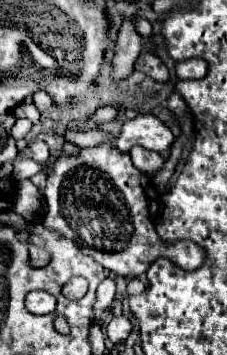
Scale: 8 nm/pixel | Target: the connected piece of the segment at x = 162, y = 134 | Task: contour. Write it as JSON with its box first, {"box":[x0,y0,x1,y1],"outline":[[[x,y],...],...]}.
{"box":[116,114,174,152],"outline":[[[140,114],[132,120],[126,120],[120,136],[116,138],[116,146],[120,150],[130,150],[132,146],[142,146],[146,150],[164,152],[174,142],[174,136],[166,124],[162,124],[152,114]]]}

